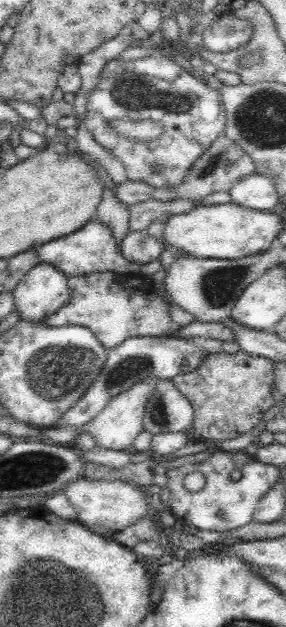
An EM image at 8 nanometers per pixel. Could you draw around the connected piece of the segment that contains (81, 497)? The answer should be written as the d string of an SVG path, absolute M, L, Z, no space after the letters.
M80 476L68 483L62 490L67 492L67 496L77 512L77 520L86 526L121 531L151 516L147 511L145 494L138 489L138 485L128 484L118 479L94 480L90 477Z

